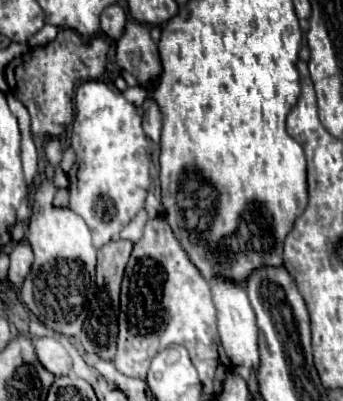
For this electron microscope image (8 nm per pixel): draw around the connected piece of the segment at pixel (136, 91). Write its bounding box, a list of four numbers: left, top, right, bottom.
[122,87,148,107]

